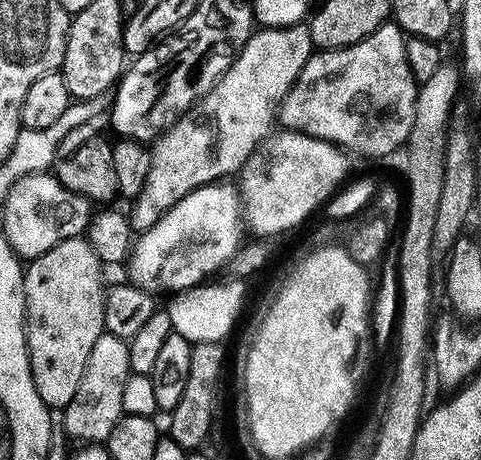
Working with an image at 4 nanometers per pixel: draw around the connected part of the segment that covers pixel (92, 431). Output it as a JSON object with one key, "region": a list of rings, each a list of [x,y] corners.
{"region":[[[102,334],[91,352],[91,360],[87,360],[87,372],[83,372],[83,384],[79,384],[79,392],[75,392],[75,400],[65,410],[66,432],[77,444],[105,444],[114,432],[116,425],[126,416],[123,396],[127,382],[134,375],[131,368],[131,352],[129,343],[119,340],[119,336]]]}

